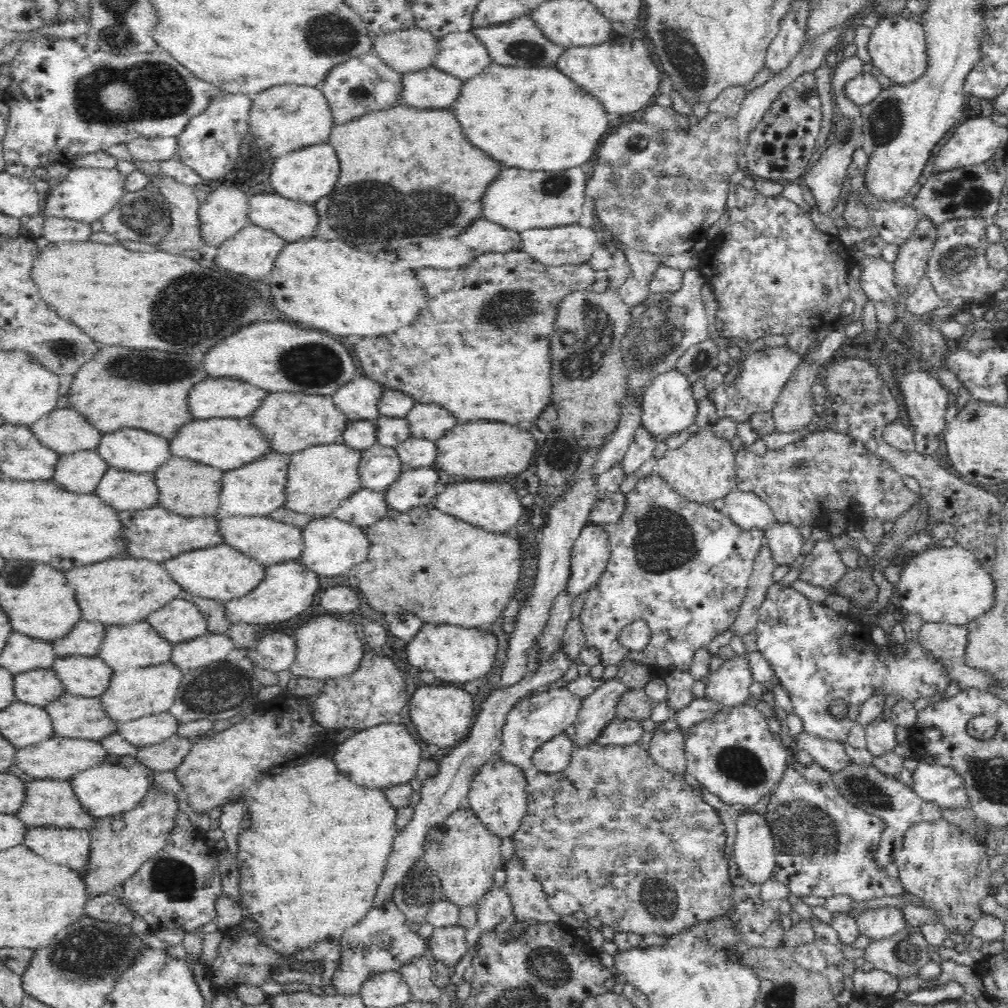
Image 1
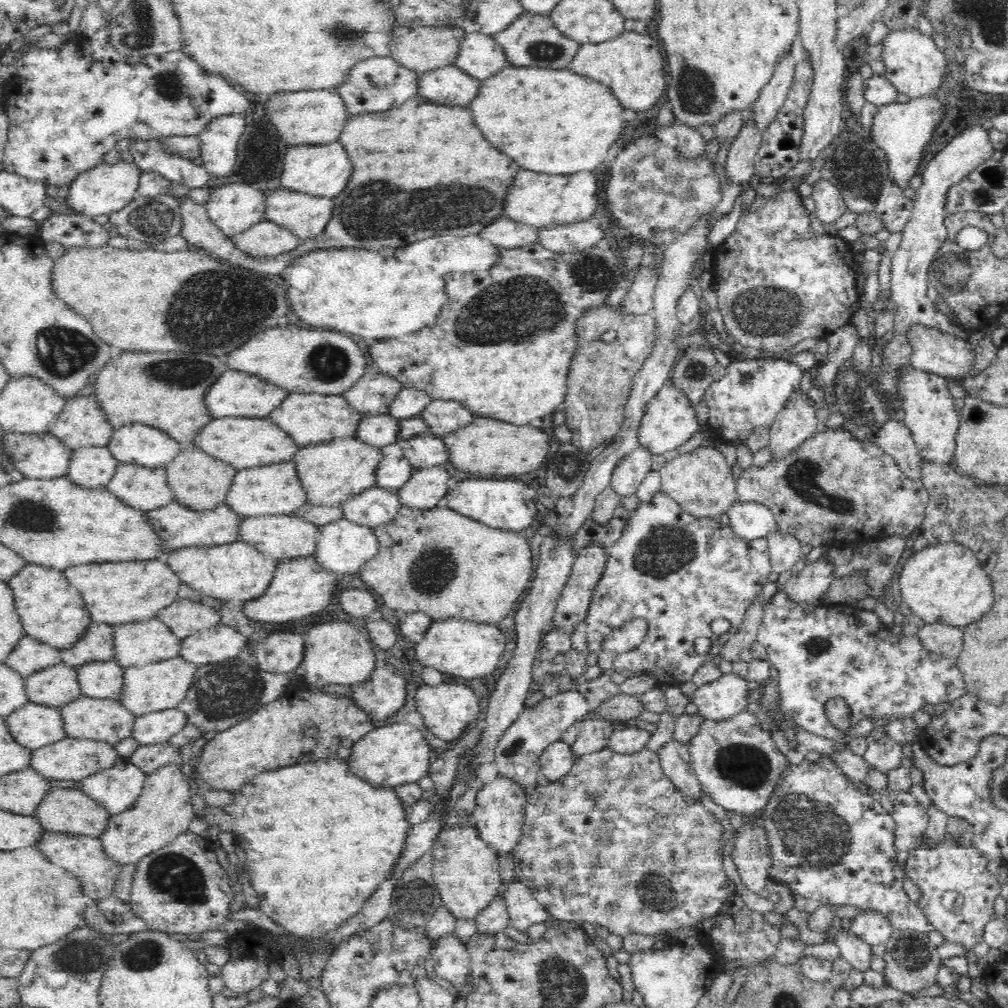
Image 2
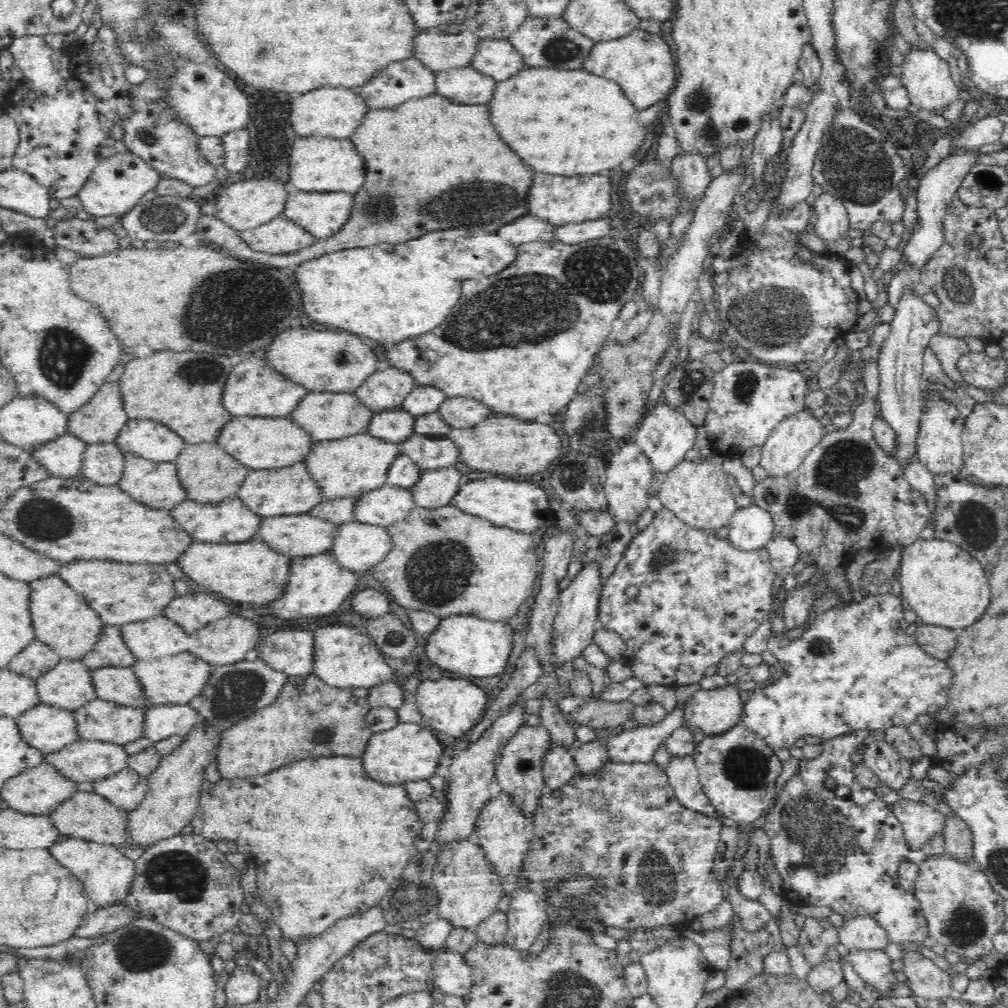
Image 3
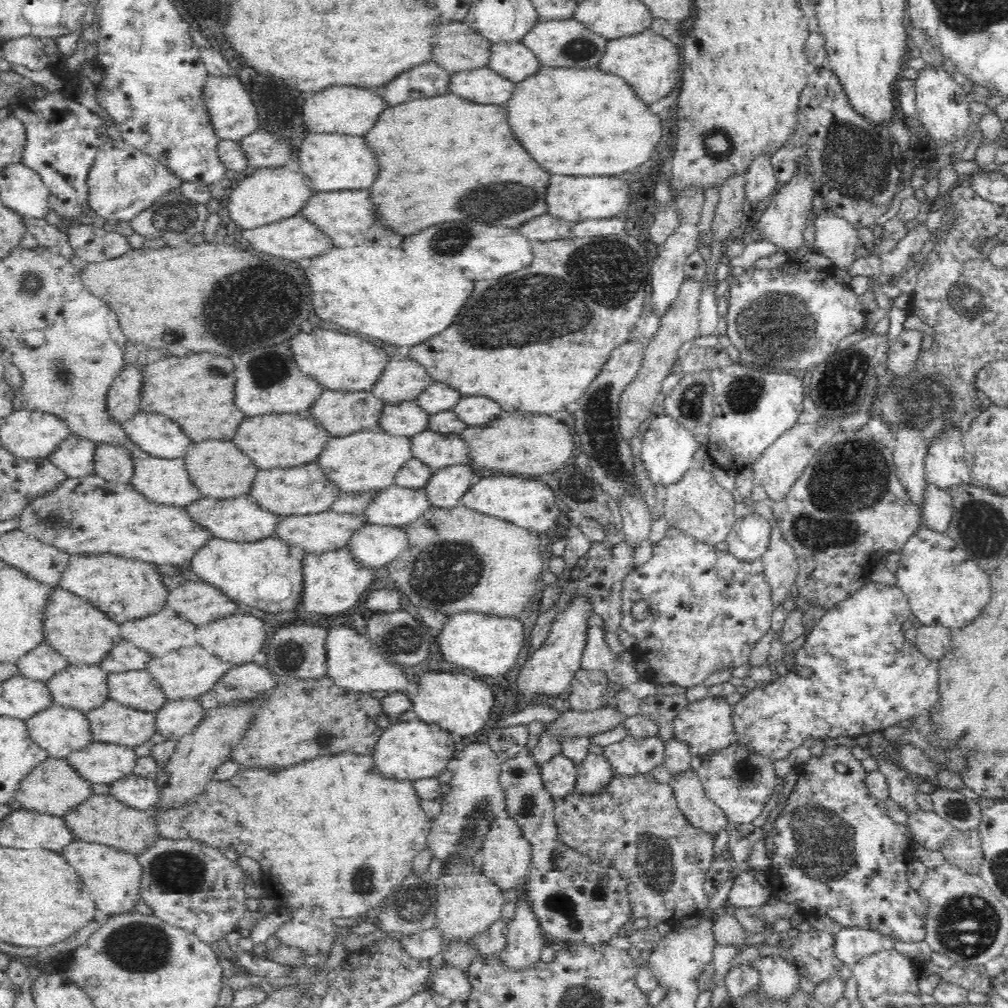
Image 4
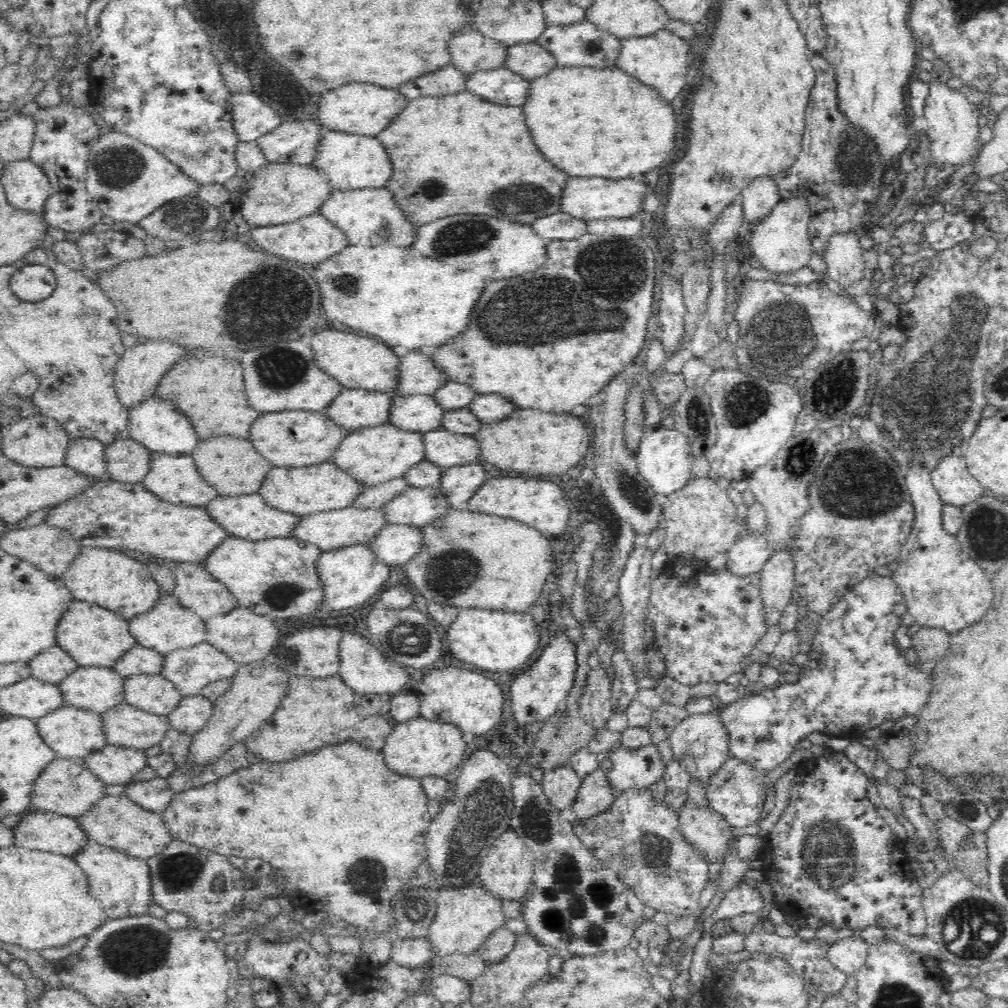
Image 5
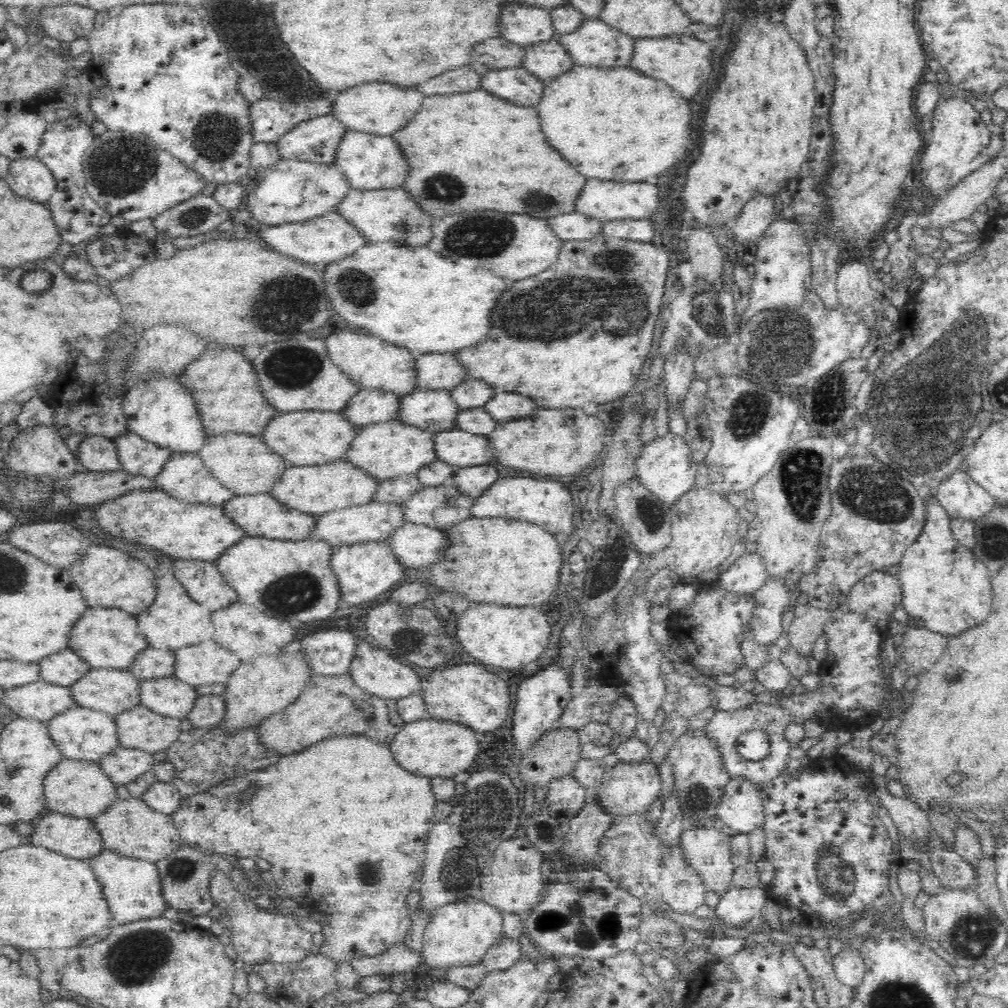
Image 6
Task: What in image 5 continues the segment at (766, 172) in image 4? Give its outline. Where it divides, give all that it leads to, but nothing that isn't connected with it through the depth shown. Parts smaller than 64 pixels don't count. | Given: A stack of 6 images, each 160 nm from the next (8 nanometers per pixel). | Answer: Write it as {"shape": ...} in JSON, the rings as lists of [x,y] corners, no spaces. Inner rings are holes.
{"shape":[[[756,178],[748,188],[742,190],[742,210],[744,225],[760,225],[772,214],[772,208],[780,202],[775,179]]]}

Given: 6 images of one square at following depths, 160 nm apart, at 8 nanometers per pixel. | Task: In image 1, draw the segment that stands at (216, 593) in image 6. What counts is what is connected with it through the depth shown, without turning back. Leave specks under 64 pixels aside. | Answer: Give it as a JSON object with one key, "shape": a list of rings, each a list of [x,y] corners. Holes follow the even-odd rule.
{"shape":[[[180,597],[145,619],[172,644],[209,633],[208,623],[198,606]]]}

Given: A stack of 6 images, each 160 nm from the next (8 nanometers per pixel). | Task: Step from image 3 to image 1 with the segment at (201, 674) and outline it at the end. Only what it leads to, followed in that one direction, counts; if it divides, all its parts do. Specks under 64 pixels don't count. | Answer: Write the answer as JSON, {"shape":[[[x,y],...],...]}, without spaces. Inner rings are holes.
{"shape":[[[172,660],[147,667],[128,668],[128,670],[114,673],[108,690],[100,696],[100,699],[103,700],[103,706],[107,712],[120,723],[143,716],[161,714],[170,711],[176,701],[184,672]]]}

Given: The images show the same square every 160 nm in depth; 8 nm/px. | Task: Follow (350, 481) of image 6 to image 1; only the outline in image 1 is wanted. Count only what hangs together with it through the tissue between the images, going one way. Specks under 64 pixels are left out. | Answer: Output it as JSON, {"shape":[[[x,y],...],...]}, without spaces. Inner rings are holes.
{"shape":[[[268,452],[268,455],[236,468],[225,471],[222,478],[222,492],[219,506],[224,508],[231,516],[265,516],[270,512],[284,507],[286,504],[286,486],[288,486],[289,460],[285,459],[280,452]]]}

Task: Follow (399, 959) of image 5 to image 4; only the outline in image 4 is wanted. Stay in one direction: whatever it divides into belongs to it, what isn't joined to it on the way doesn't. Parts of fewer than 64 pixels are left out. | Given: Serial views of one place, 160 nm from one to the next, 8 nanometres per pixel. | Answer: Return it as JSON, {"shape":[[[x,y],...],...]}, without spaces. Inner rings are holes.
{"shape":[[[437,928],[423,930],[411,935],[401,935],[401,949],[410,958],[418,960],[430,960],[444,949],[444,942]]]}

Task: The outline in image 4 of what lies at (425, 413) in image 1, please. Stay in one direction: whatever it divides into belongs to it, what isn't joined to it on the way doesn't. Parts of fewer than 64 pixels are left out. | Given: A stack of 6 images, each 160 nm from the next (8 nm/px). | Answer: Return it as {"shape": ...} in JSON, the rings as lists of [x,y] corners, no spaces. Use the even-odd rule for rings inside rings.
{"shape":[[[464,396],[454,406],[453,411],[460,415],[470,427],[477,427],[496,420],[504,410],[492,397]]]}

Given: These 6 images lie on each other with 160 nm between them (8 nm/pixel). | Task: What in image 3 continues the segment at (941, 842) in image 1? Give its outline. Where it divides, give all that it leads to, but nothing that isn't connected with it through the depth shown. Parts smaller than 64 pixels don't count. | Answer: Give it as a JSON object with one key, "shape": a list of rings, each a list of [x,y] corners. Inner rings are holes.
{"shape":[[[946,852],[928,856],[920,864],[920,874],[916,880],[915,897],[919,900],[922,914],[929,930],[929,935],[936,944],[944,946],[945,952],[956,952],[964,964],[976,964],[982,956],[988,956],[994,945],[992,940],[1006,922],[1004,899],[991,887],[987,876],[980,870],[976,861],[960,862]]]}

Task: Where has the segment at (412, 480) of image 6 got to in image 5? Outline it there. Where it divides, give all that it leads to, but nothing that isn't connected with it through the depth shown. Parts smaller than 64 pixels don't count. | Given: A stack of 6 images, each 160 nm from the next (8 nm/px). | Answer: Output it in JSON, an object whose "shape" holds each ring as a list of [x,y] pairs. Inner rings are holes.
{"shape":[[[406,477],[393,478],[388,482],[369,486],[364,488],[364,492],[354,500],[354,507],[380,508],[410,487]]]}

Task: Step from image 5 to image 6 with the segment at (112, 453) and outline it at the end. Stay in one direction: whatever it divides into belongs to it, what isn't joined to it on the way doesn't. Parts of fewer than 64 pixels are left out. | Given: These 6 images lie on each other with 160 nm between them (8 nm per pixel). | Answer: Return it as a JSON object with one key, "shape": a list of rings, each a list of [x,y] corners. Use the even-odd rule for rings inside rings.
{"shape":[[[126,431],[113,439],[122,469],[140,476],[155,477],[164,470],[172,458],[172,450],[146,440],[132,431]]]}

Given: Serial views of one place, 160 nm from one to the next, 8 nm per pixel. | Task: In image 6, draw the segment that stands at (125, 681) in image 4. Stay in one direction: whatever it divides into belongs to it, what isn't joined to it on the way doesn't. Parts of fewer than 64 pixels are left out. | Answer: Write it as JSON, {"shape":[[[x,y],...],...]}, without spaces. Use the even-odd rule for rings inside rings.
{"shape":[[[178,677],[141,680],[141,705],[160,715],[186,719],[196,707],[201,689]]]}

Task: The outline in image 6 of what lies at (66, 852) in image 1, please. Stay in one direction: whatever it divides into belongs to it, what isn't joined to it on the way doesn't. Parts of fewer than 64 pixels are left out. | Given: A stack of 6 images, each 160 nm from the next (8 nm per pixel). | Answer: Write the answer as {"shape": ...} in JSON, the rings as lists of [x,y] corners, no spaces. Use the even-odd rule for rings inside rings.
{"shape":[[[105,850],[100,853],[104,856],[96,856],[96,860],[90,860],[96,868],[96,874],[100,876],[102,890],[106,894],[106,900],[112,908],[114,920],[120,924],[138,922],[168,915],[171,910],[163,895],[162,877],[158,871],[158,865],[149,860],[130,860],[127,856]]]}

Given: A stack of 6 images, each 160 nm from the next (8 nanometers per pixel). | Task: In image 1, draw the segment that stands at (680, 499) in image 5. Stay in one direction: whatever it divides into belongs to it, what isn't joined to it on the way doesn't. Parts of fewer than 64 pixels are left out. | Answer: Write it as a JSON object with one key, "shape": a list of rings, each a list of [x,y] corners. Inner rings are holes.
{"shape":[[[712,425],[701,428],[676,449],[668,449],[657,460],[657,473],[681,498],[698,504],[710,504],[726,498],[737,488],[735,451],[728,440],[715,435]]]}

